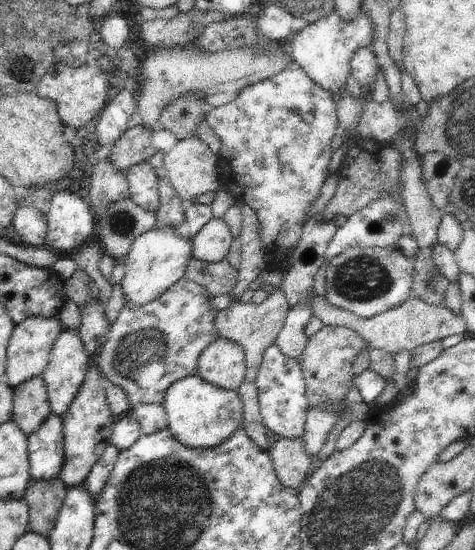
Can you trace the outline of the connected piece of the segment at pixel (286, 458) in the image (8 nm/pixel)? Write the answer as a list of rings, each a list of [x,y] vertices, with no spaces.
[[[303,438],[272,441],[268,452],[281,485],[288,488],[299,489],[315,466],[314,457],[305,451]]]

